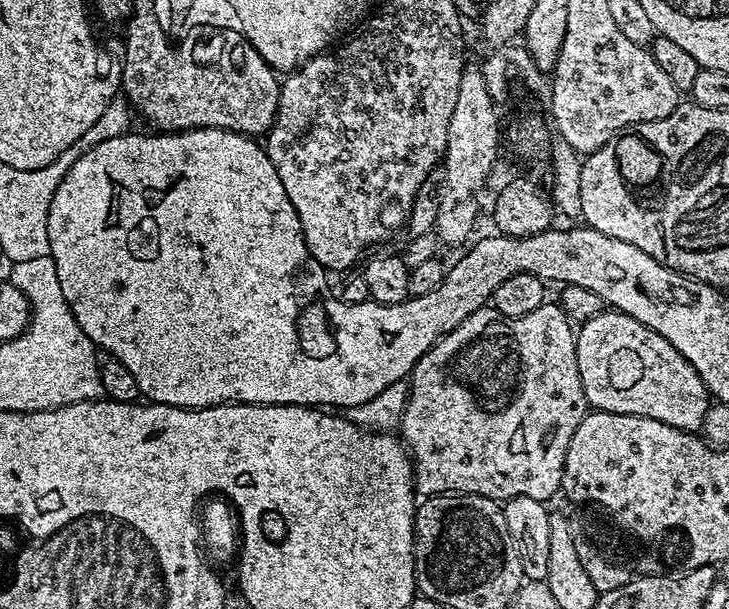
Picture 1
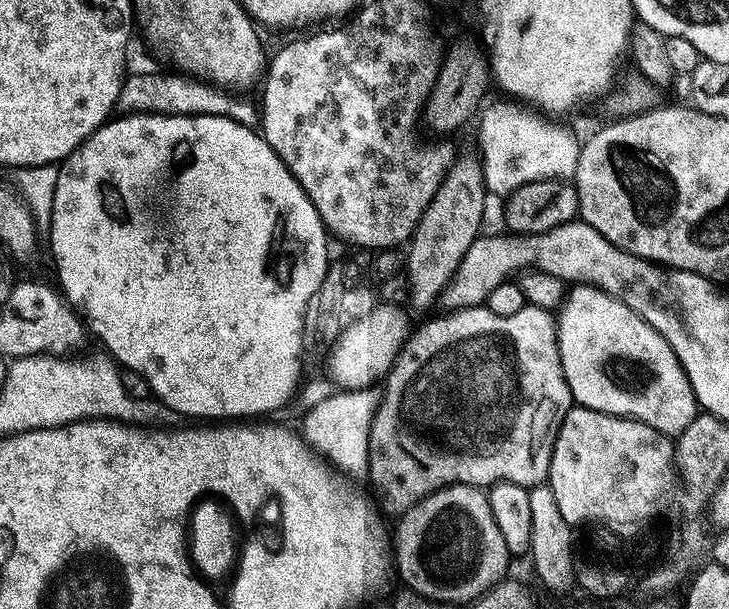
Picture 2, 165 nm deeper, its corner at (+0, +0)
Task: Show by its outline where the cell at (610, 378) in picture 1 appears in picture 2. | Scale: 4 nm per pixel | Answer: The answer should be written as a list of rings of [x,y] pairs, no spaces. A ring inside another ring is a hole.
[[[577,283],[567,289],[558,308],[556,341],[566,382],[572,391],[573,401],[581,408],[598,410],[611,416],[626,416],[641,420],[646,426],[662,435],[675,438],[694,422],[698,415],[696,395],[672,347],[654,326],[650,326],[630,306],[590,284]]]

